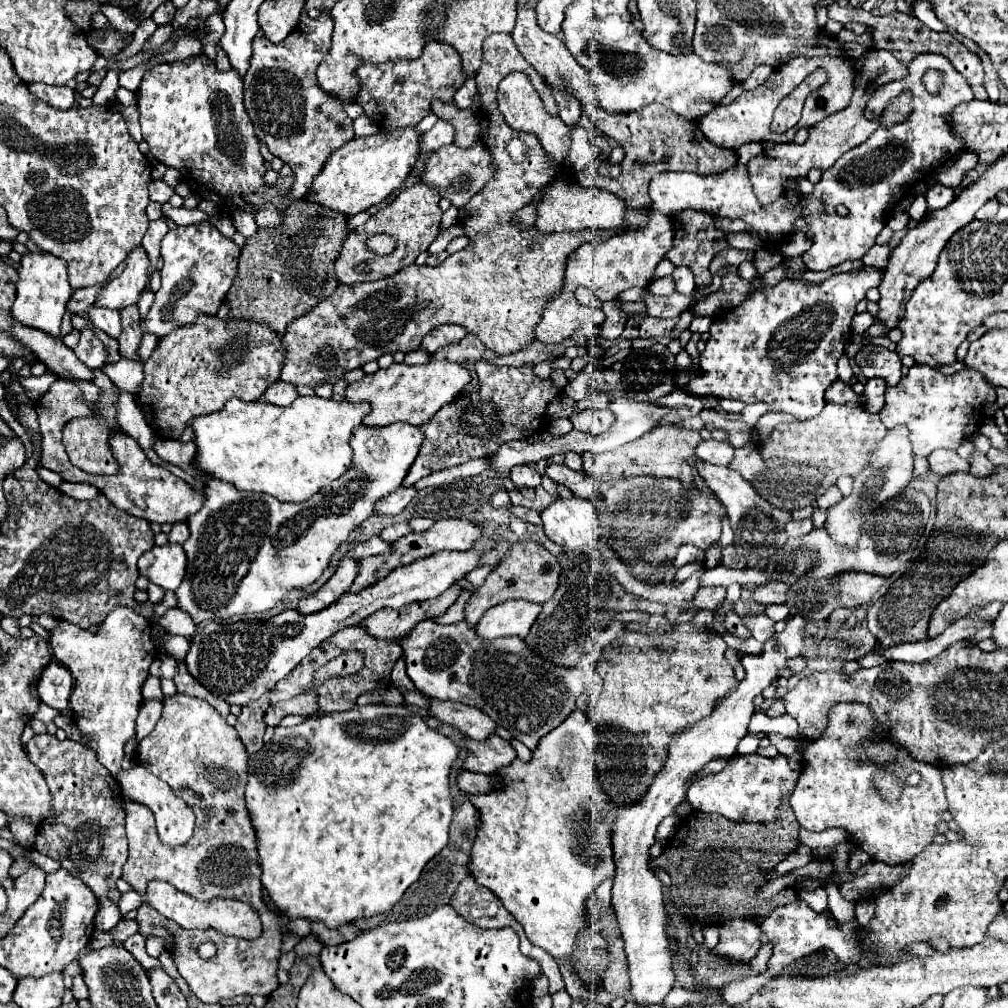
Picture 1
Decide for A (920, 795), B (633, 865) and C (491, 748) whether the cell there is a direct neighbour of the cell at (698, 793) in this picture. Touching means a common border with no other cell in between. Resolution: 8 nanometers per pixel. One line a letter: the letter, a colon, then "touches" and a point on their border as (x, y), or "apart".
A: touches (795, 785)
B: touches (688, 788)
C: apart

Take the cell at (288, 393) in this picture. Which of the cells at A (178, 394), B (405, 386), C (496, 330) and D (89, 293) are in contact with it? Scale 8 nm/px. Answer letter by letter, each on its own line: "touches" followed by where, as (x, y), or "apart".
A: touches (267, 387)
B: apart
C: touches (287, 382)
D: apart

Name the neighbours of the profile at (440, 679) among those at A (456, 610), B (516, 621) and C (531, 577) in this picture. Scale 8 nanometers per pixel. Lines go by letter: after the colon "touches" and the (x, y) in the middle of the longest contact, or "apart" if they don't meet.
A: touches (448, 622)
B: touches (496, 638)
C: touches (468, 624)

